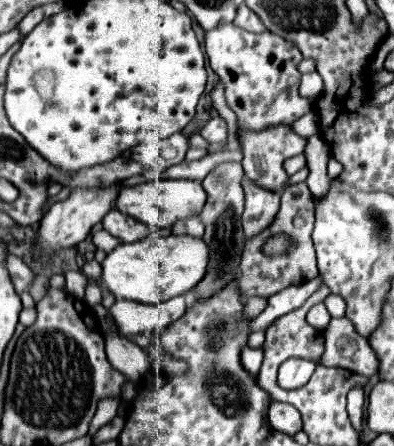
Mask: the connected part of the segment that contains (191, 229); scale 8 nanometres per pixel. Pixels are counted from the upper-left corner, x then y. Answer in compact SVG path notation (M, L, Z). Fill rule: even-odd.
M190 217L186 221L180 221L178 225L172 227L172 233L174 235L192 235L192 237L202 237L204 229L202 229L202 223L200 223L200 217Z

